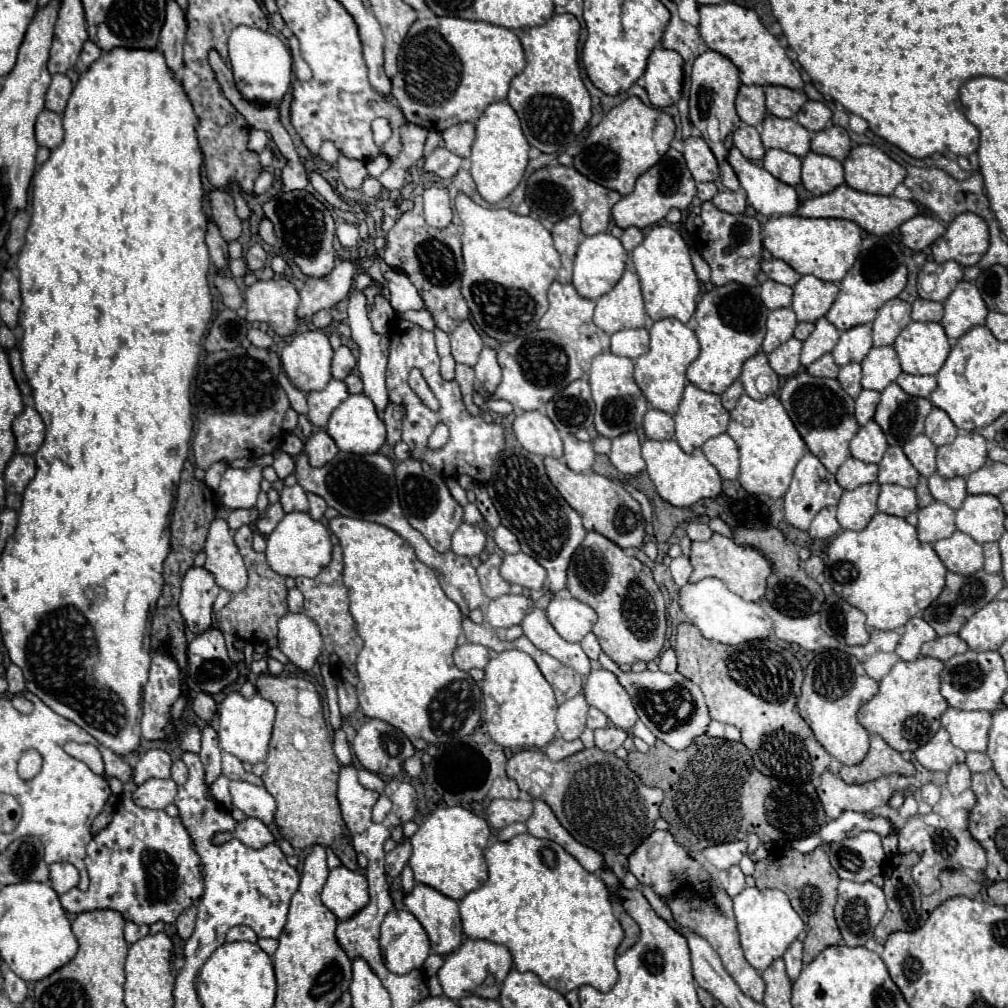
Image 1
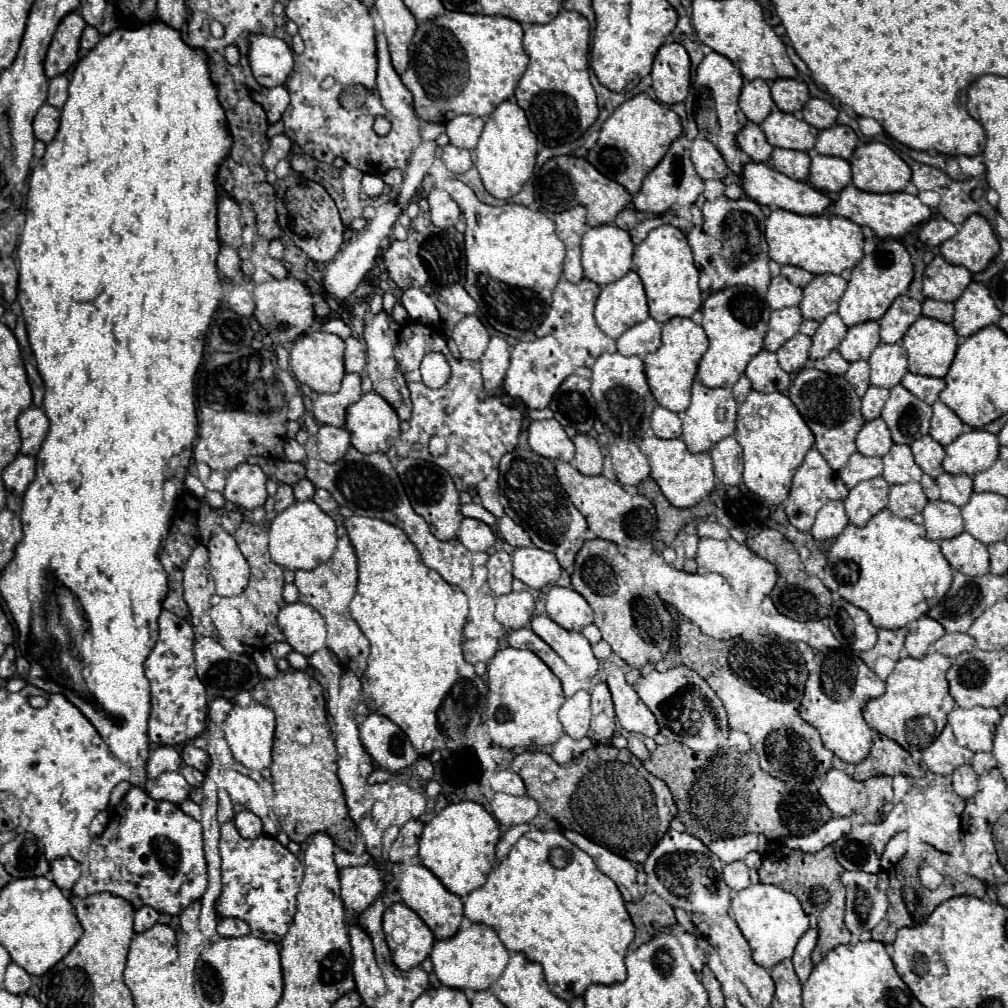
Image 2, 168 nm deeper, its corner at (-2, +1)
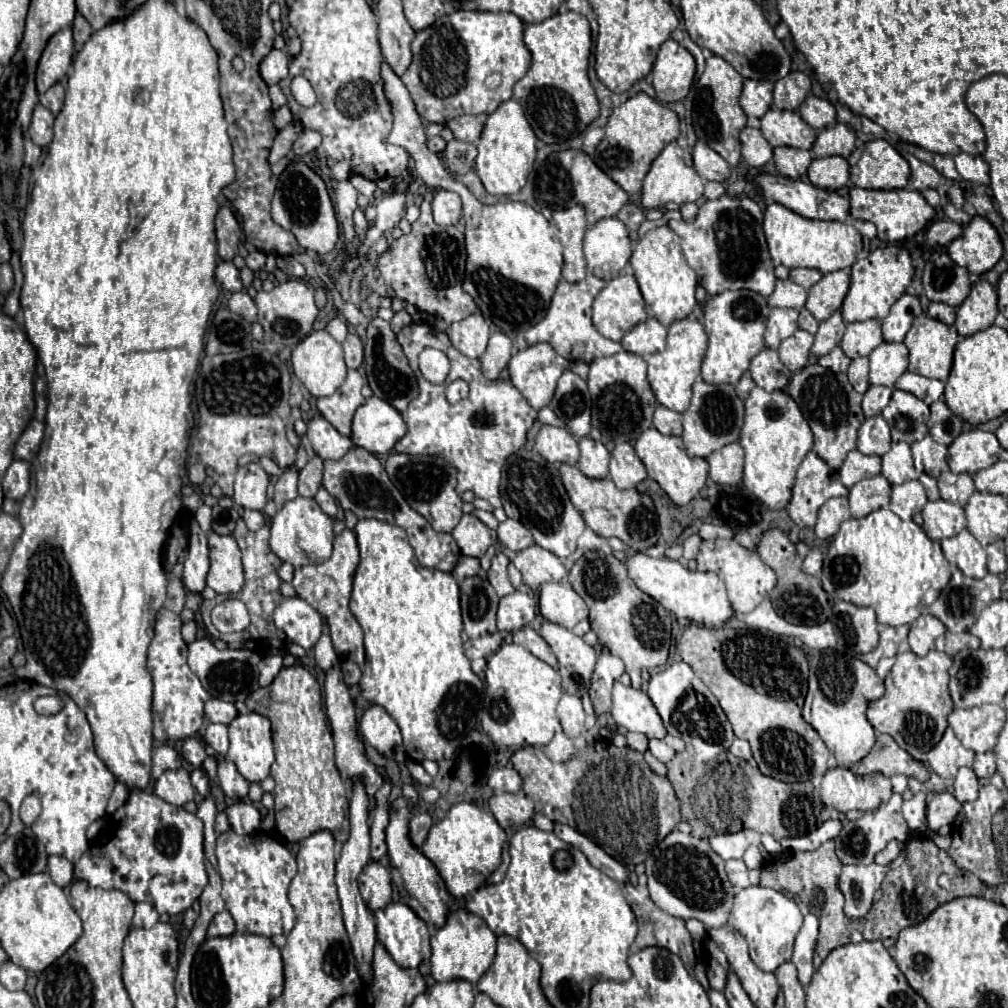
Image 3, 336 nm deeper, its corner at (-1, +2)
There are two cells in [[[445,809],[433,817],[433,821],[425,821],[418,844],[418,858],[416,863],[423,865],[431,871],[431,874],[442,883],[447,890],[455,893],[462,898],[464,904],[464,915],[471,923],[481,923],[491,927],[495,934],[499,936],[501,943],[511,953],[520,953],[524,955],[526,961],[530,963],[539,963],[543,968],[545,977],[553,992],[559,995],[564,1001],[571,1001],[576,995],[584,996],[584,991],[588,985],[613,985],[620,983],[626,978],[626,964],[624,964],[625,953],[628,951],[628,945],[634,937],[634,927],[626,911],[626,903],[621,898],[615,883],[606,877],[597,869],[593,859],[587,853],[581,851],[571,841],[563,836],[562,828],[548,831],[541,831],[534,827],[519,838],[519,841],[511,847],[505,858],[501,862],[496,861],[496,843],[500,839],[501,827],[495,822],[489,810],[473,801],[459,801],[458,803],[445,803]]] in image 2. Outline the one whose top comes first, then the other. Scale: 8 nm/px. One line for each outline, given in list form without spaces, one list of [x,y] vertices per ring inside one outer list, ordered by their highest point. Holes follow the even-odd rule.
[[[459,801],[445,803],[445,809],[433,817],[433,821],[425,821],[418,844],[418,858],[416,863],[423,865],[442,883],[447,890],[461,898],[483,887],[487,875],[496,861],[496,843],[500,839],[501,827],[495,822],[489,810],[473,801]]]
[[[533,827],[529,833],[522,835],[519,841],[507,852],[506,857],[501,859],[501,862],[495,861],[494,867],[491,868],[489,875],[487,875],[487,881],[483,884],[483,887],[475,889],[475,891],[466,895],[466,897],[462,898],[462,902],[464,904],[464,915],[471,923],[481,923],[491,927],[508,951],[524,955],[526,961],[530,963],[539,963],[553,992],[564,1001],[569,1002],[576,995],[584,996],[584,991],[588,985],[613,985],[626,978],[624,958],[626,951],[628,951],[628,945],[634,937],[634,927],[627,914],[626,903],[621,898],[615,883],[597,869],[595,862],[587,853],[581,851],[563,836],[562,828],[541,831]]]

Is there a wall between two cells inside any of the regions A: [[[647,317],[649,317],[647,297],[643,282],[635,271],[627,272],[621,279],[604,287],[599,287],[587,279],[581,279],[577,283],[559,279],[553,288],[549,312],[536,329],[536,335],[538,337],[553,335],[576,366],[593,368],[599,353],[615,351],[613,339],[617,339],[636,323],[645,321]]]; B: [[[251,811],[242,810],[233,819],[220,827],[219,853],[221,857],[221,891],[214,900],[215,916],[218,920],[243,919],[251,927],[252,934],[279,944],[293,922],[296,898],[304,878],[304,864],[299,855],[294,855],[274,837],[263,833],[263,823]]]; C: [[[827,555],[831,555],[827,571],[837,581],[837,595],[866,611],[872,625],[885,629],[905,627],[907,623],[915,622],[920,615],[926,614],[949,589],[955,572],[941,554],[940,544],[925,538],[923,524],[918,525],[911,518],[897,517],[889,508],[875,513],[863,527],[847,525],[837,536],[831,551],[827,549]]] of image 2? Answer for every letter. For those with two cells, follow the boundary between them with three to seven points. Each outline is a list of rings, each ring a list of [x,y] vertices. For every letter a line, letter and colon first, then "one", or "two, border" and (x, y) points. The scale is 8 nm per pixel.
A: two, border (602, 287), (596, 296), (593, 315), (596, 324), (613, 338)
B: two, border (233, 820), (236, 830), (244, 838), (256, 838), (263, 833)
C: one

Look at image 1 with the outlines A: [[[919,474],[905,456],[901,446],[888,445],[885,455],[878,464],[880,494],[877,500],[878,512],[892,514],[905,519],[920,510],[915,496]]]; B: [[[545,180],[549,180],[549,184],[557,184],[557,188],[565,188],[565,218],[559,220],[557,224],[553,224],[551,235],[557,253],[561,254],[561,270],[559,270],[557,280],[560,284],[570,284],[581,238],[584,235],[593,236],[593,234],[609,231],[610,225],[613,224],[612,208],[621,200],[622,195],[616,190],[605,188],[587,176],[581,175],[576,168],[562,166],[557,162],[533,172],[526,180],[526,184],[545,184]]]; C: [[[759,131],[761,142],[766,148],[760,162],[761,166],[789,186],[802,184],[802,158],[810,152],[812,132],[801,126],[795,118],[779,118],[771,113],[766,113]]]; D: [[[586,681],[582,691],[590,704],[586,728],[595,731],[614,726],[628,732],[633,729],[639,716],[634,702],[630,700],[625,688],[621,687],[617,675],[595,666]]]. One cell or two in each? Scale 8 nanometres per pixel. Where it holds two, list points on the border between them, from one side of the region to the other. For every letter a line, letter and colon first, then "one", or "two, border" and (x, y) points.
A: two, border (880, 485), (883, 483), (897, 483), (912, 488)
B: two, border (565, 218), (574, 213), (579, 219), (583, 235)
C: two, border (766, 149), (784, 149), (801, 158)
D: two, border (590, 707), (597, 707), (606, 716), (611, 725)

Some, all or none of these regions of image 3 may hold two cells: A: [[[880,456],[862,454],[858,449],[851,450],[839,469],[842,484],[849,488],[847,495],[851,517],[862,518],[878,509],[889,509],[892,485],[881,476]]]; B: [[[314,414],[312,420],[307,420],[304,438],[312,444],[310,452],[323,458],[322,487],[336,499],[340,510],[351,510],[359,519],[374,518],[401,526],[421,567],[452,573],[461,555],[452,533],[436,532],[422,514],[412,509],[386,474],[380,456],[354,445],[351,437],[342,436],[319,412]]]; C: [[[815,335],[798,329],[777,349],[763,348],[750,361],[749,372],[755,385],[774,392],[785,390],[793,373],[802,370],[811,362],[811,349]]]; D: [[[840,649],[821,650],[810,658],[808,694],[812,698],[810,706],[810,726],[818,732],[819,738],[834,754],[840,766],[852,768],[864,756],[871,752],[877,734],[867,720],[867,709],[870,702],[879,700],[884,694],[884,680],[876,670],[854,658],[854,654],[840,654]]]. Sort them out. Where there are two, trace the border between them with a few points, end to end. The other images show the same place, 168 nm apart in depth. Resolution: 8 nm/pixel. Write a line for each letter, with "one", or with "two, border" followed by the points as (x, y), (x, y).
A: two, border (880, 473), (860, 479), (849, 489)
B: two, border (355, 445), (342, 457), (323, 460)
C: two, border (777, 349), (779, 360), (792, 373)
D: one

